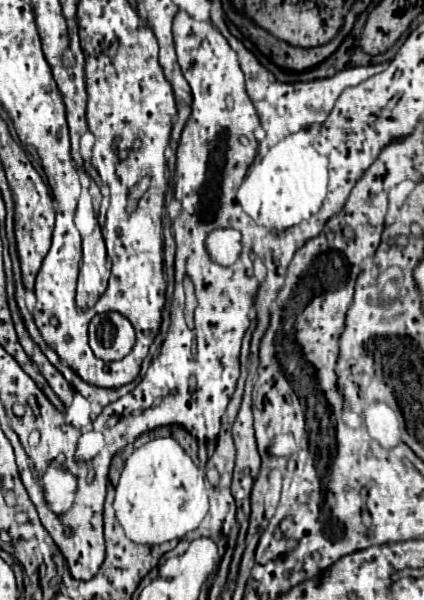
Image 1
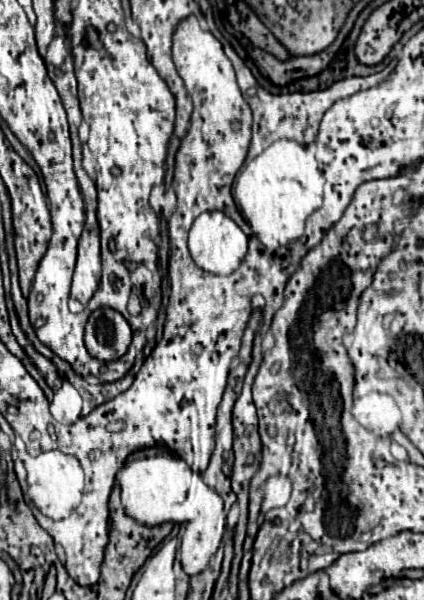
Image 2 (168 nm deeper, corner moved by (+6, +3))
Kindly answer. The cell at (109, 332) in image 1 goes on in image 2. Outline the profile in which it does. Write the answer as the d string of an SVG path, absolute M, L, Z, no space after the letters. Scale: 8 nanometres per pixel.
M101 307L89 315L85 327L85 347L91 357L99 361L115 361L125 355L129 345L131 327L119 311Z

